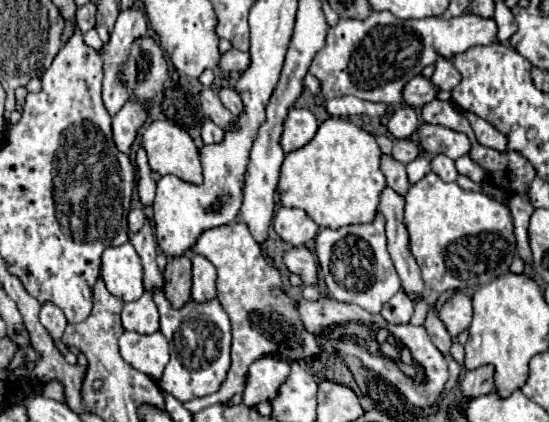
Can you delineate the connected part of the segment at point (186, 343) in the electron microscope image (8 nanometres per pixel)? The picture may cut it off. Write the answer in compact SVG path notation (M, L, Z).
M153 288L153 300L161 314L161 332L169 340L171 360L161 376L161 388L171 392L179 402L189 402L191 398L201 398L215 394L223 384L227 370L231 366L231 322L219 300L207 304L189 302L187 308L173 310L165 298L163 288Z

